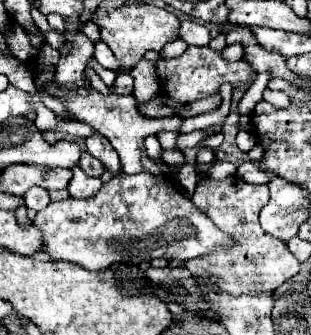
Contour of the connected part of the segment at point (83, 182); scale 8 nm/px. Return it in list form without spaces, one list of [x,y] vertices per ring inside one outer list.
[[[76,164],[76,168],[72,168],[72,180],[68,184],[68,192],[74,198],[88,198],[94,196],[102,186],[100,178],[92,178],[92,176],[84,176],[84,170],[80,168],[80,164]]]

